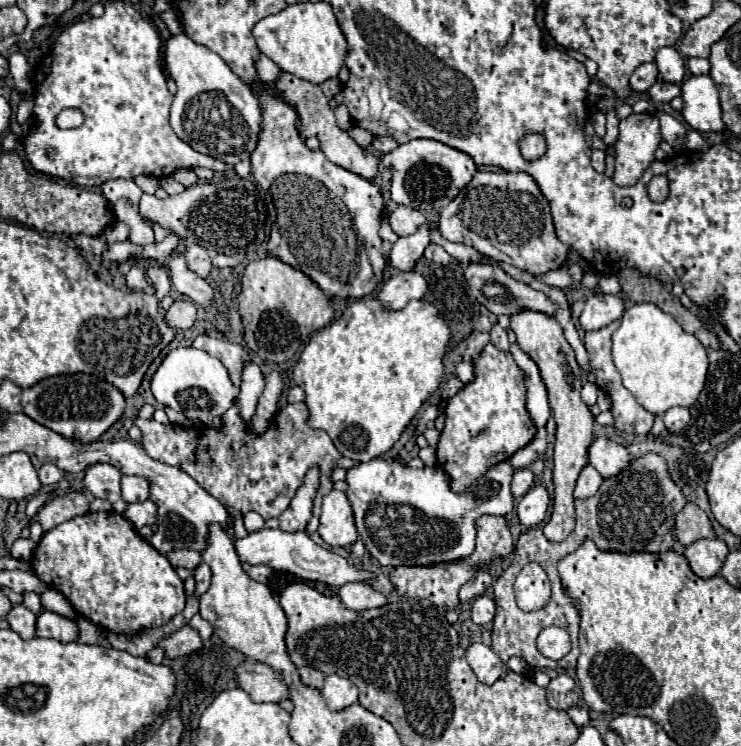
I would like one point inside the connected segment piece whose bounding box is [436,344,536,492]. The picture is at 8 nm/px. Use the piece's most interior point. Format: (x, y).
(486, 422)

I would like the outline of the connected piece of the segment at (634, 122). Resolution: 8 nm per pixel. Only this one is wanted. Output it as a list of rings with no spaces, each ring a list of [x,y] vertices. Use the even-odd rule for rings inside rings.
[[[630,114],[620,120],[618,140],[614,142],[616,166],[612,180],[618,186],[632,186],[654,162],[654,152],[662,142],[660,120],[656,114]]]

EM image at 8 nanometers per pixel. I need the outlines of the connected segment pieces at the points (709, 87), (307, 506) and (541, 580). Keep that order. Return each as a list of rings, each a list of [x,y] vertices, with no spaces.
[[[690,76],[682,84],[682,116],[698,132],[724,130],[718,90],[710,76]]]
[[[310,468],[304,476],[304,480],[308,480],[308,486],[300,486],[296,496],[292,498],[288,510],[284,510],[278,520],[280,520],[280,528],[284,532],[298,532],[304,530],[308,520],[312,518],[312,508],[314,508],[314,498],[318,494],[320,488],[320,470],[318,468]]]
[[[532,562],[520,570],[516,584],[514,584],[514,594],[516,594],[518,606],[524,612],[540,610],[540,608],[544,608],[544,604],[548,604],[550,580],[548,580],[546,572],[540,568],[540,564]]]

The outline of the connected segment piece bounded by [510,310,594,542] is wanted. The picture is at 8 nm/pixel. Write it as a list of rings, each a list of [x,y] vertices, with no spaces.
[[[522,310],[514,316],[512,330],[516,334],[518,346],[536,362],[540,376],[548,390],[548,402],[556,420],[556,444],[554,444],[554,510],[550,522],[544,526],[544,536],[550,542],[562,542],[574,528],[574,510],[572,510],[572,492],[580,470],[588,464],[588,446],[594,440],[594,416],[588,406],[580,400],[582,388],[582,370],[574,358],[574,350],[564,338],[560,324],[546,314]]]

